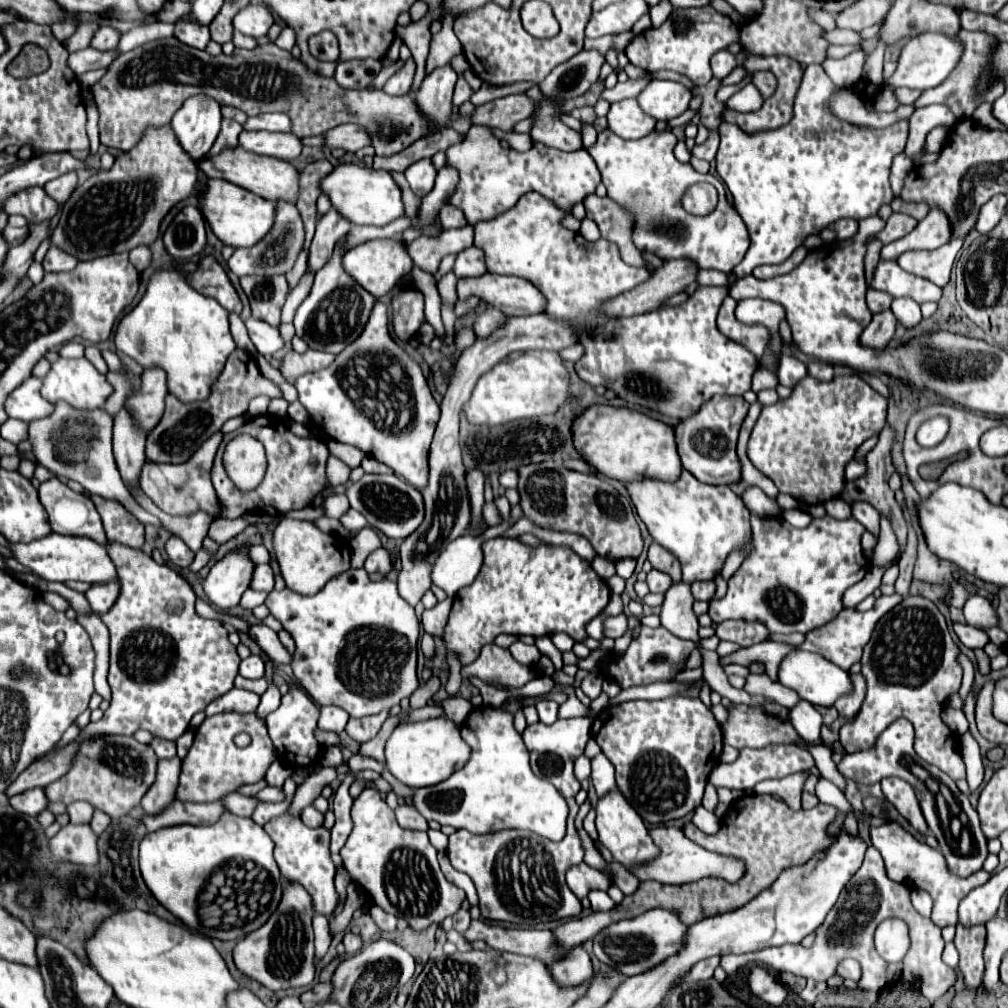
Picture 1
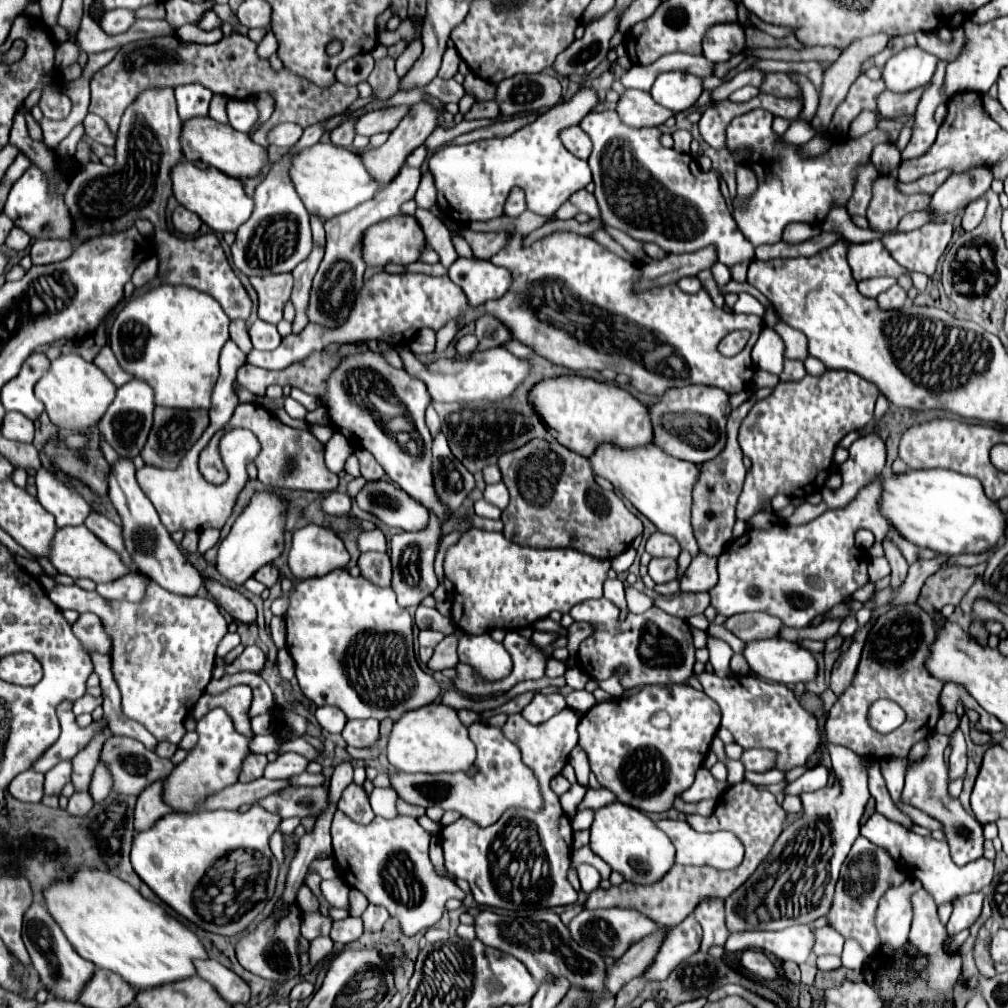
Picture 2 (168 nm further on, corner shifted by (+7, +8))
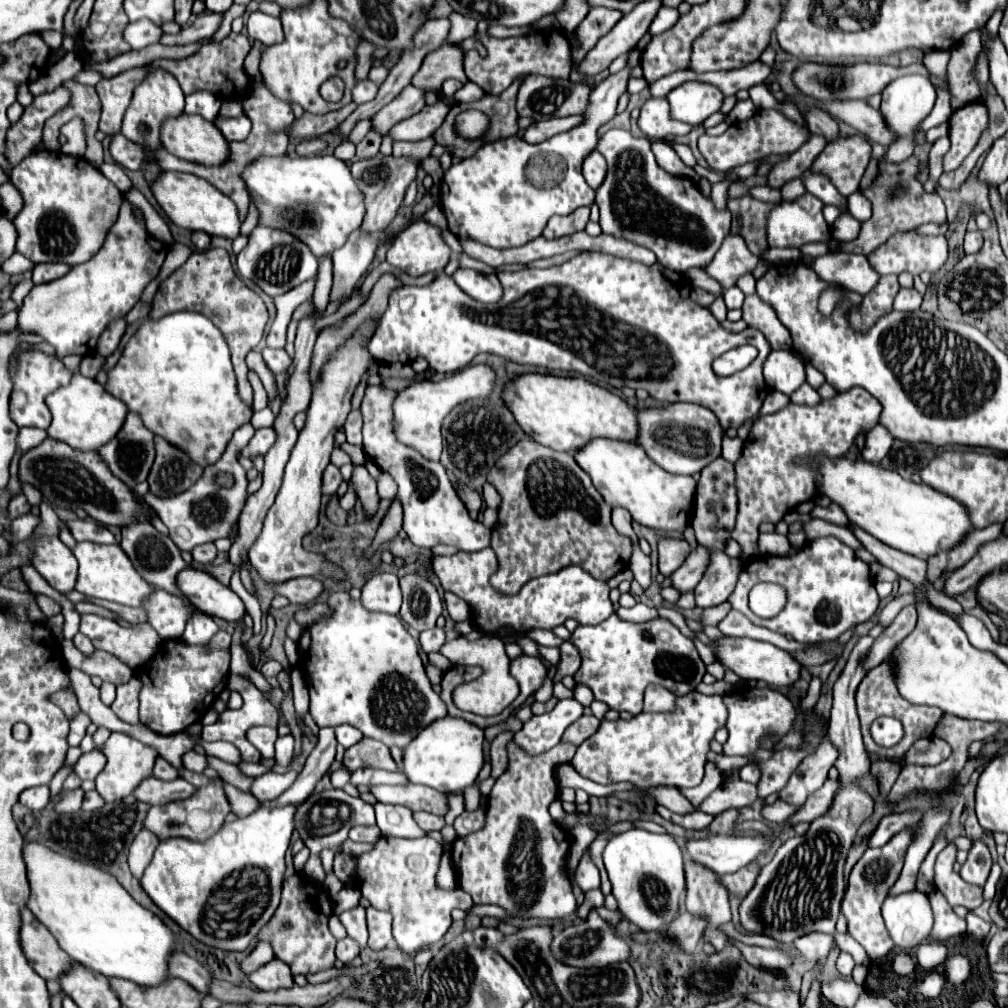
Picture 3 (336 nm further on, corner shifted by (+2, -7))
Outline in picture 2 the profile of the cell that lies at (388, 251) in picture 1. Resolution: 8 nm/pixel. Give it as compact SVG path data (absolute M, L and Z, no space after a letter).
M397 215L371 225L361 239L361 255L367 267L383 269L387 263L409 265L419 259L425 235L409 215Z

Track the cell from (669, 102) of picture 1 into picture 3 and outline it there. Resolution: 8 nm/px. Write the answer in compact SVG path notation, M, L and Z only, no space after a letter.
M692 80L680 84L680 88L674 88L668 94L668 100L672 106L672 116L676 120L698 126L710 114L720 110L724 102L724 94L714 84L702 84Z

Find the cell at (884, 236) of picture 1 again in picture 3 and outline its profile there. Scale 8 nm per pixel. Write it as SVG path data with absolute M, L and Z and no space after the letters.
M886 156L872 160L860 182L860 192L864 192L864 196L872 204L872 218L860 224L860 234L854 242L846 242L838 250L868 256L872 250L876 250L896 232L914 230L928 222L944 224L946 222L944 202L938 194L928 194L924 190L922 182L918 180L918 172L920 172L920 162L916 156L910 156L908 160L904 160L900 164L888 164Z

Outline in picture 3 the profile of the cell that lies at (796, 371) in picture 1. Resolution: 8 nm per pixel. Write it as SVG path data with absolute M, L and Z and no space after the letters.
M802 384L794 394L790 394L790 398L794 404L800 404L800 406L816 406L822 400L820 394L810 384Z

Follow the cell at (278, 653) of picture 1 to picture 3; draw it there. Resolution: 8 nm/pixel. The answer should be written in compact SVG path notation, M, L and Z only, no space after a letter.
M184 568L184 572L176 576L176 584L180 584L184 598L188 598L196 608L208 612L214 618L240 622L246 612L244 602L228 586L220 584L208 572Z

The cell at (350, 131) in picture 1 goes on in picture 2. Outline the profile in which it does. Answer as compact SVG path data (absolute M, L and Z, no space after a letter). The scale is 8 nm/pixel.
M401 105L401 107L389 107L389 109L365 113L355 121L355 133L367 135L367 137L371 137L375 133L383 133L383 131L389 133L397 127L397 123L407 113L407 109L409 109L407 105Z

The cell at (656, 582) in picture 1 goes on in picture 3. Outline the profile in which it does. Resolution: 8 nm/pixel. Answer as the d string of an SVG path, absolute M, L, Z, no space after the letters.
M698 544L696 552L690 552L684 564L670 576L672 586L680 592L694 590L696 584L700 582L700 576L704 576L704 568L708 568L708 560L710 560L710 552Z

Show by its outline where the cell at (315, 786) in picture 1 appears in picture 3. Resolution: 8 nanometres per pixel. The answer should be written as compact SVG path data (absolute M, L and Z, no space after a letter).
M270 960L256 972L248 976L248 980L258 988L258 990L280 990L280 988L292 988L294 980L290 974L290 968L282 960Z

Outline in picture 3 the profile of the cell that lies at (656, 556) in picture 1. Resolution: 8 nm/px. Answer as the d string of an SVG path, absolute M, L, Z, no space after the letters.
M660 538L658 540L660 574L670 576L674 570L682 566L688 554L690 554L690 546L684 538Z

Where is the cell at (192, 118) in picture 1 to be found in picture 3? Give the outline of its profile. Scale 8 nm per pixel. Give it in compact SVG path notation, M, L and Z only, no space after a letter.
M192 92L186 96L186 108L188 114L200 114L206 120L214 120L218 116L222 100L216 100L212 92Z

